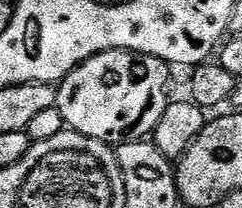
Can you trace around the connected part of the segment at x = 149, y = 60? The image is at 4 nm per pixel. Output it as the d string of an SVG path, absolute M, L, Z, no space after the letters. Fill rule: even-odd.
M109 50L95 54L89 61L75 67L58 84L56 107L62 115L64 124L83 136L93 137L94 140L110 143L115 147L120 143L142 142L154 134L155 127L167 108L169 71L171 71L170 64L161 61L160 58L137 54L133 51Z

